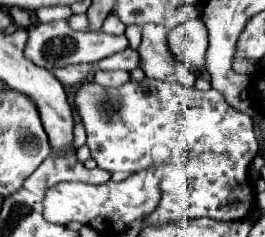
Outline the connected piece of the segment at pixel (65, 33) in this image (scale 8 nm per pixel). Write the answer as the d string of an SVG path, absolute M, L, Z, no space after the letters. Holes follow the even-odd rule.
M68 19L62 21L52 21L52 23L40 23L36 27L30 27L30 37L26 43L26 59L30 59L32 63L36 63L38 67L44 67L48 71L54 71L56 67L68 67L68 65L76 65L76 63L98 63L104 57L110 57L118 51L124 51L128 47L128 39L116 37L116 35L108 35L102 31L74 31L68 25ZM56 53L58 53L58 63L56 63Z

